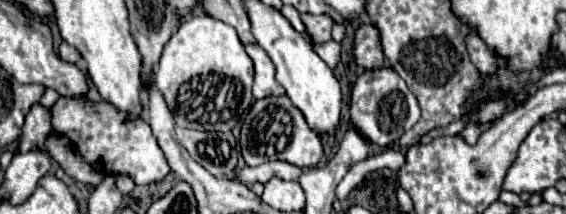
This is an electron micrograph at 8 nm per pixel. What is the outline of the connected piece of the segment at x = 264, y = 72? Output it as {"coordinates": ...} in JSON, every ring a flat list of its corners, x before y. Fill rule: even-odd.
{"coordinates":[[246,44,244,46,248,56,254,62,256,76,254,76,254,98,264,98,264,96,280,96,284,94,282,86,274,78,274,64,270,56,258,46,258,44]]}

